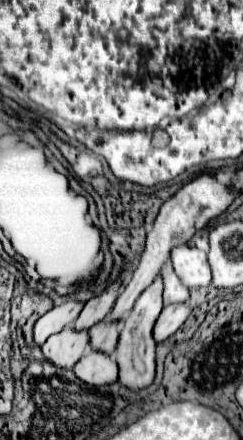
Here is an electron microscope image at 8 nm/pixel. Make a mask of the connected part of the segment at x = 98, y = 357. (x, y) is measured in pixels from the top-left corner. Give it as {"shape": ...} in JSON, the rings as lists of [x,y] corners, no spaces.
{"shape":[[[87,351],[73,367],[77,377],[89,385],[105,385],[117,381],[117,363],[103,351]]]}

